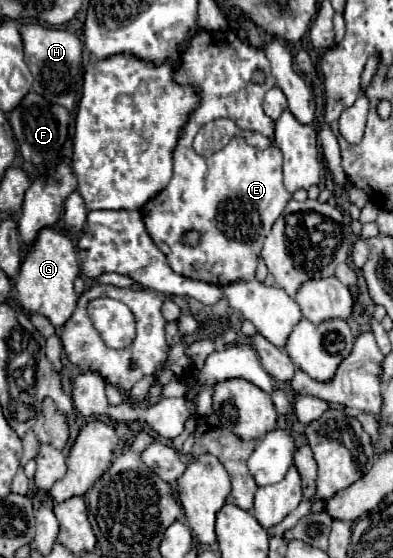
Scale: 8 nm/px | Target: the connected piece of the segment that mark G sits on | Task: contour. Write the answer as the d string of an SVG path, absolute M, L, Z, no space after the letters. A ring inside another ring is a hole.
M46 227L38 231L36 241L28 247L26 257L20 265L20 273L16 277L16 291L18 291L18 303L24 307L26 313L38 313L50 319L54 327L62 327L72 311L76 309L78 295L74 291L74 279L78 277L78 259L76 259L76 249L72 241Z

